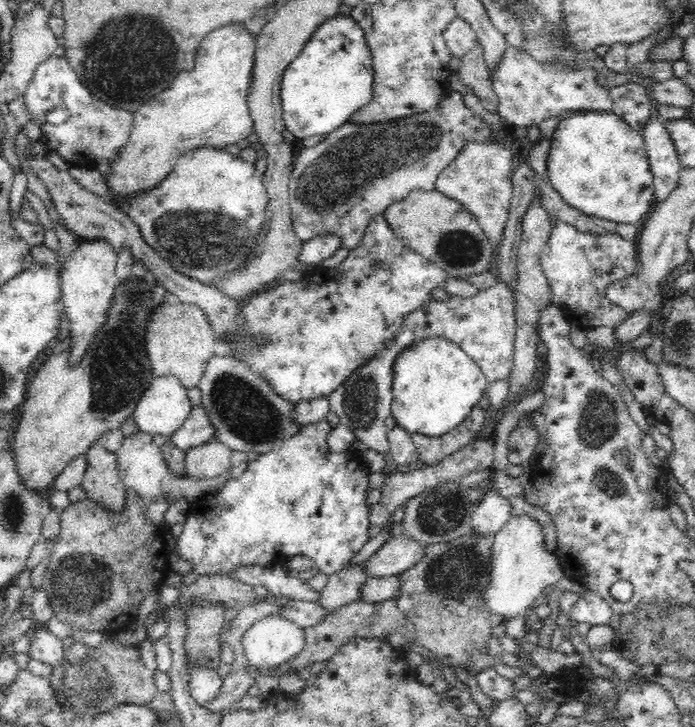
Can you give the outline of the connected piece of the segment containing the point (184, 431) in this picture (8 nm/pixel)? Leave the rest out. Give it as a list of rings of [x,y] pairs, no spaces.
[[[199,405],[191,409],[191,414],[182,427],[168,438],[168,442],[187,451],[214,440],[214,434],[216,434],[214,425],[210,423],[204,407]]]

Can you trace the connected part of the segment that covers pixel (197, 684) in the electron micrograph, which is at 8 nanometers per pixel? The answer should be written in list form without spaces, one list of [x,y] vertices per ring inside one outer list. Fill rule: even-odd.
[[[188,658],[187,662],[190,694],[198,704],[203,706],[204,703],[210,702],[218,696],[223,680],[216,669],[200,665],[192,667],[190,658]]]

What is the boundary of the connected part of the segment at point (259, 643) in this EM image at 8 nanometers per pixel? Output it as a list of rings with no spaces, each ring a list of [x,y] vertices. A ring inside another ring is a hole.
[[[272,614],[254,622],[242,643],[250,665],[270,669],[292,660],[306,646],[306,635],[291,619]]]

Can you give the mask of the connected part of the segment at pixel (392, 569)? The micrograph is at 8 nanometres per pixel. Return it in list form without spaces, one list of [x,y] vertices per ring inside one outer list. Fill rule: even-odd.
[[[398,535],[390,537],[368,560],[363,562],[363,568],[369,578],[392,576],[412,568],[422,557],[423,548],[419,542],[409,536]]]

